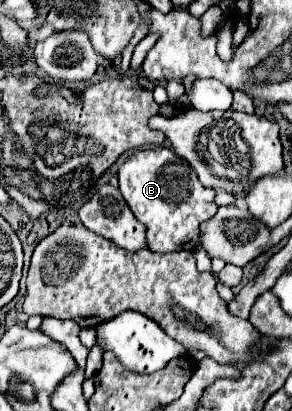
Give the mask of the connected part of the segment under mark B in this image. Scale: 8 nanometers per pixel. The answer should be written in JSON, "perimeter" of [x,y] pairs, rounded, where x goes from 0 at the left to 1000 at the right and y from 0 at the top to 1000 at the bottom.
{"perimeter":[[[568,355],[459,370],[404,409],[404,443],[432,496],[473,540],[500,550],[500,599],[521,613],[664,608],[664,594],[678,599],[685,584],[685,545],[719,535],[747,511],[733,491],[740,462],[699,457],[651,399]]]}

